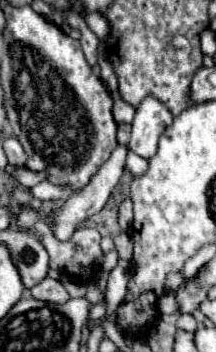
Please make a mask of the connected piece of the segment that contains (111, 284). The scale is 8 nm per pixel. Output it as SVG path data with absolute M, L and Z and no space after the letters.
M119 259L116 267L110 272L105 298L107 301L107 311L105 318L107 320L112 320L114 323L116 321L115 310L117 304L120 304L126 294L127 284L129 280L130 263Z

